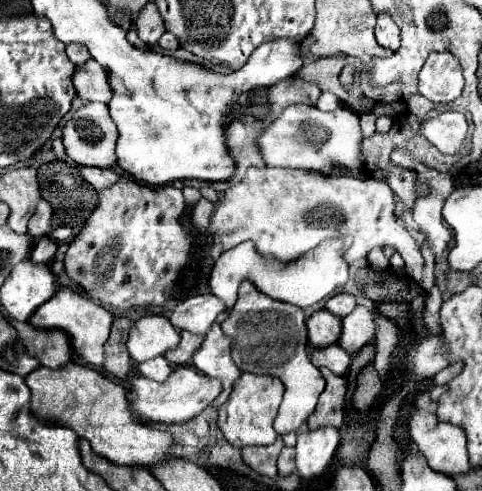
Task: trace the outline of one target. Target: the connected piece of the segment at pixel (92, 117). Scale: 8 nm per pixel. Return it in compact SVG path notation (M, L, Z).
M85 104L79 108L63 128L63 146L67 156L77 162L79 166L97 166L97 168L111 168L117 164L115 158L115 142L117 142L117 126L113 124L107 104Z

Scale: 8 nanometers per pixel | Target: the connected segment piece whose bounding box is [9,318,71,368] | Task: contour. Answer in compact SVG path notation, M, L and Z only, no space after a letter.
M9 318L9 322L17 328L27 352L35 356L47 368L61 368L71 360L69 336L61 330L43 330L33 328L29 322L19 322Z

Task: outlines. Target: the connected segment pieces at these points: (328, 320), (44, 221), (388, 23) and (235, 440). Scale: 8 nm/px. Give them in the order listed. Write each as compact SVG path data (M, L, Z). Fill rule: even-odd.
M317 310L307 320L307 330L309 330L309 344L313 348L335 344L341 334L341 318L333 316L329 310Z
M39 200L37 212L29 220L29 234L33 238L41 238L51 232L51 214L53 214L51 206L45 200Z
M381 12L377 16L377 26L375 26L375 38L381 46L387 46L391 50L399 48L399 28L395 24L395 20L387 14Z
M243 372L237 380L237 384L233 386L233 392L229 396L229 400L219 406L219 428L225 434L225 438L237 446L265 446L265 444L273 444L277 438L277 432L273 430L273 420L277 416L277 408L283 400L283 384L281 380L273 378L273 376L257 376L257 374L249 374Z

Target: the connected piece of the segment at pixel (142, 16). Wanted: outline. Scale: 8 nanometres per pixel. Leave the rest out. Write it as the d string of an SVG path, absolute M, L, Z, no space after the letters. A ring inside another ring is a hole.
M149 2L137 16L135 20L135 28L139 32L139 38L145 44L157 44L157 40L161 38L161 34L165 32L165 24L163 18L157 10L157 6L153 2Z

